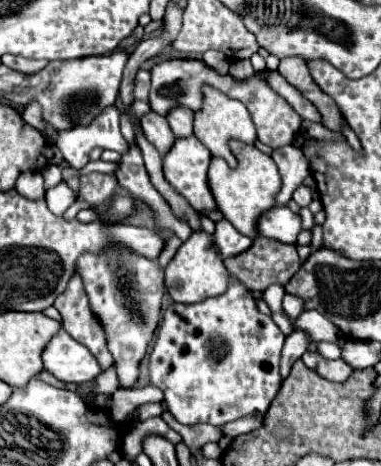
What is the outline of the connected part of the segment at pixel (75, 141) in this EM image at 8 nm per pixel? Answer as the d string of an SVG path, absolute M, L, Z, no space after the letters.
M109 105L89 125L73 125L61 131L55 145L75 169L81 169L83 165L87 165L89 153L95 147L113 149L125 155L129 151L129 143L121 135L119 117L121 117L121 111L117 109L117 105Z

